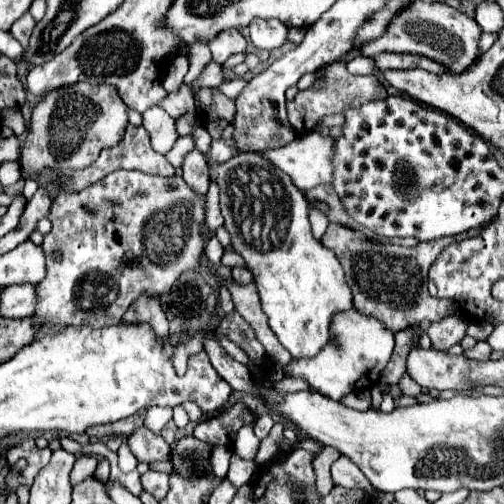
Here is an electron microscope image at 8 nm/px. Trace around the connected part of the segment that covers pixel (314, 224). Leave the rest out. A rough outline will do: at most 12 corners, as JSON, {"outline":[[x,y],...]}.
{"outline":[[310,208],[314,238],[320,240],[330,223],[327,215]]}

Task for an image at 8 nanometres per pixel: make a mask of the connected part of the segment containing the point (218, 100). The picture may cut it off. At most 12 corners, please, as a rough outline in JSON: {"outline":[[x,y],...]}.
{"outline":[[220,89],[208,111],[210,119],[224,117],[232,121],[234,99],[228,99]]}

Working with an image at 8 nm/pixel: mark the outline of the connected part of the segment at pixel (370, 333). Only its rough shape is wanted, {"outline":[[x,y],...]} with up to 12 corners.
{"outline":[[348,309],[332,345],[288,365],[340,401],[380,381],[394,333]]}

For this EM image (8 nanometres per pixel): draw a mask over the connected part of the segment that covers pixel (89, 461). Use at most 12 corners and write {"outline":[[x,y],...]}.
{"outline":[[82,455],[74,465],[72,485],[92,475],[98,463],[92,455]]}

